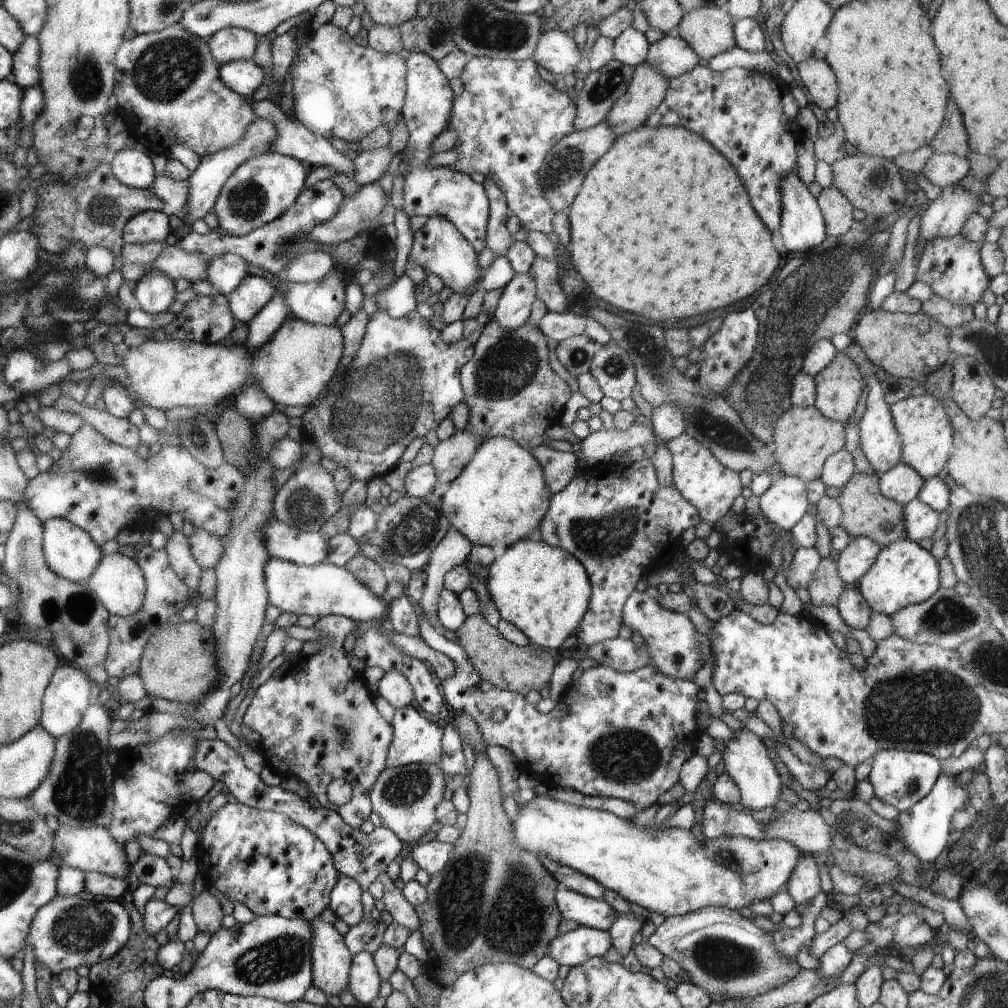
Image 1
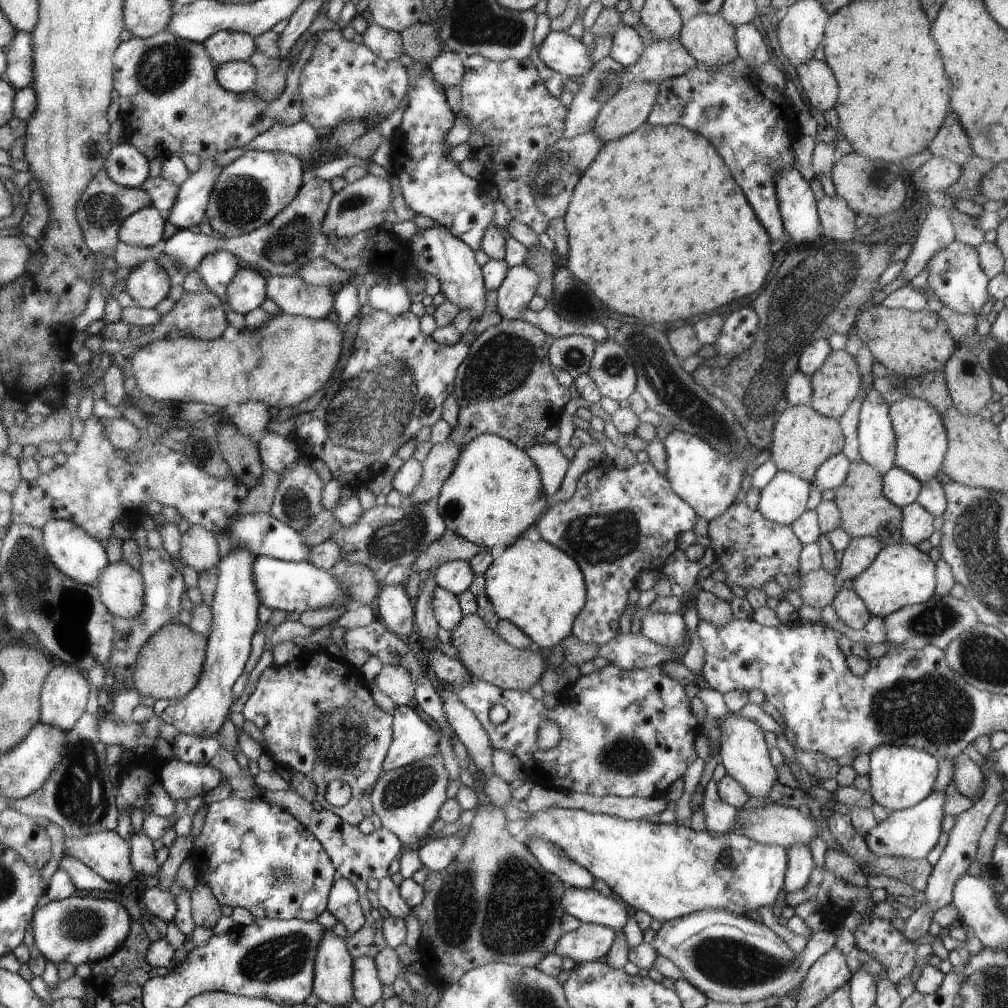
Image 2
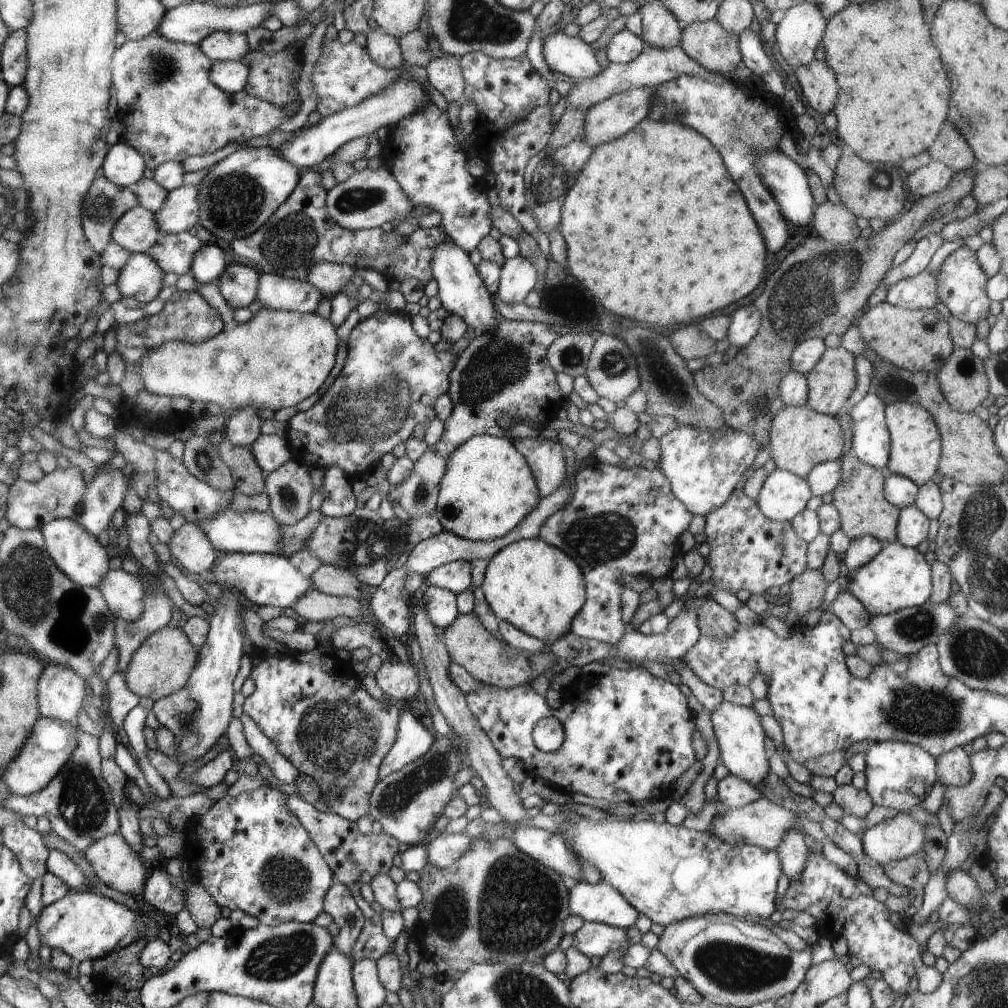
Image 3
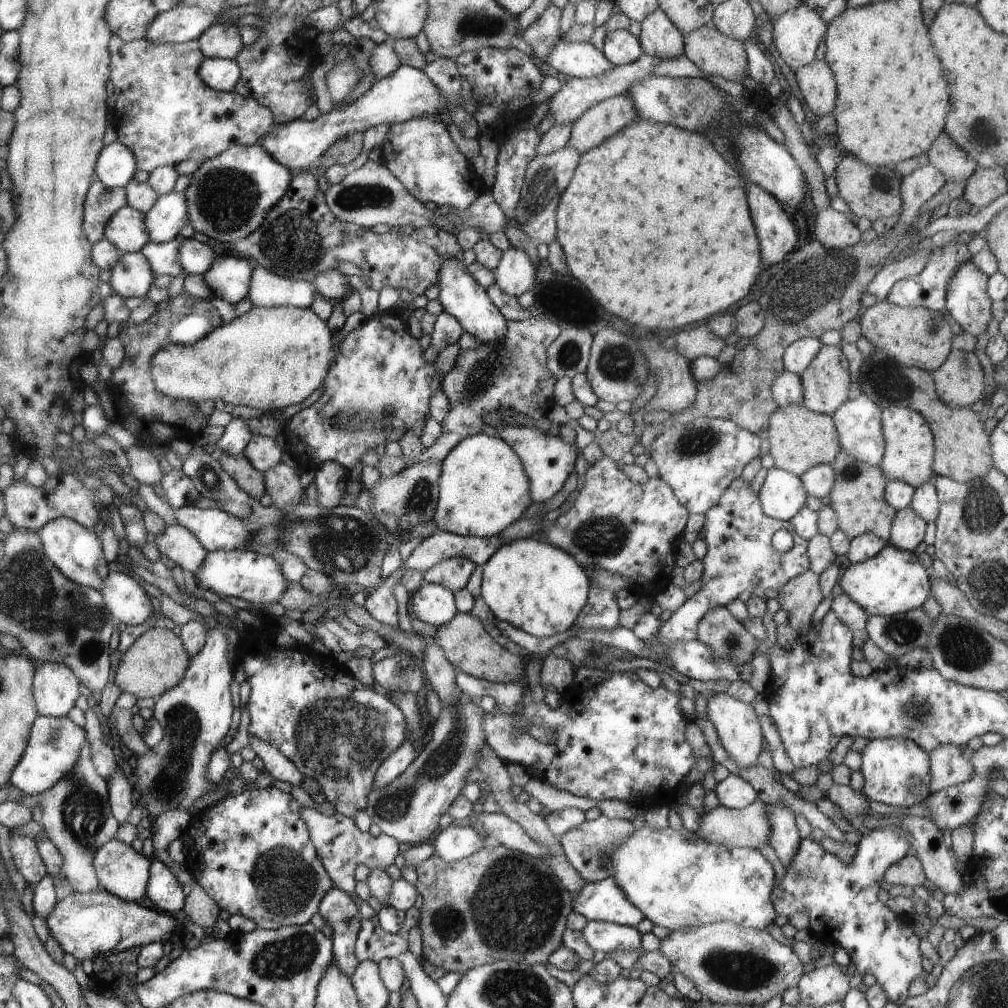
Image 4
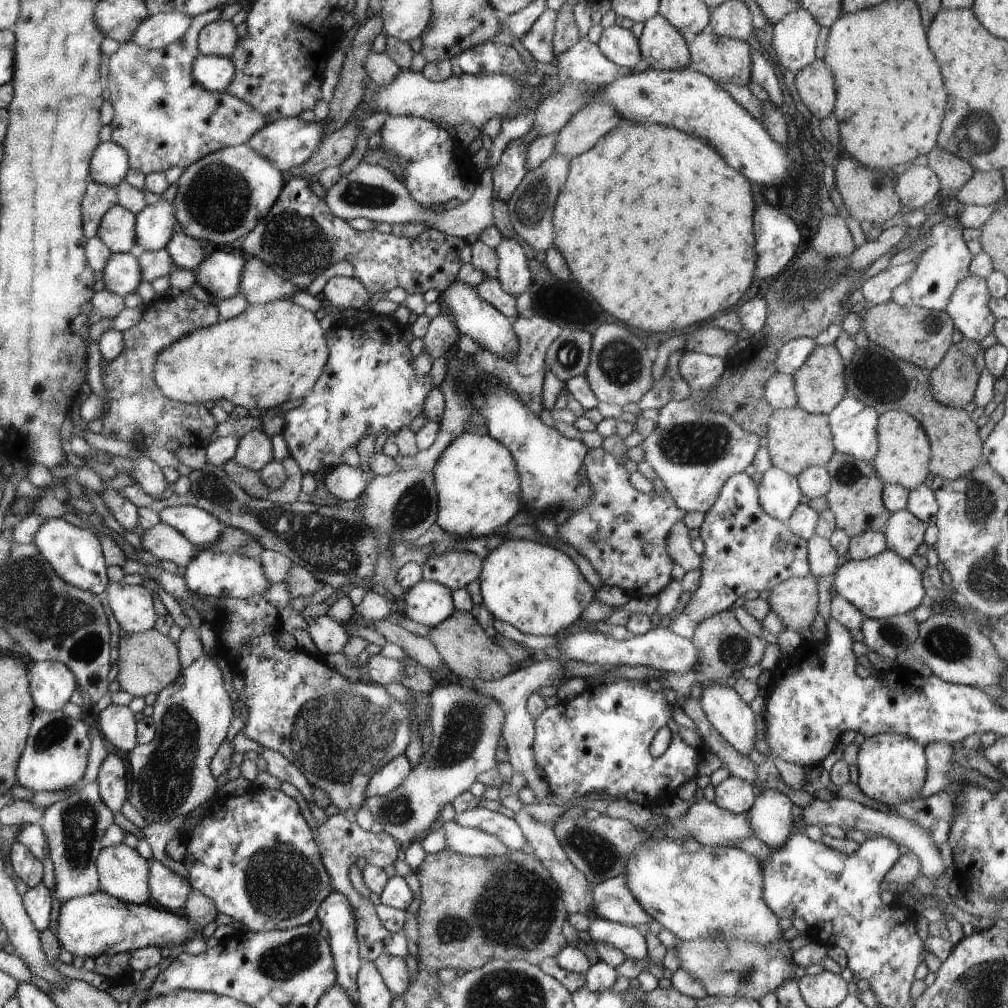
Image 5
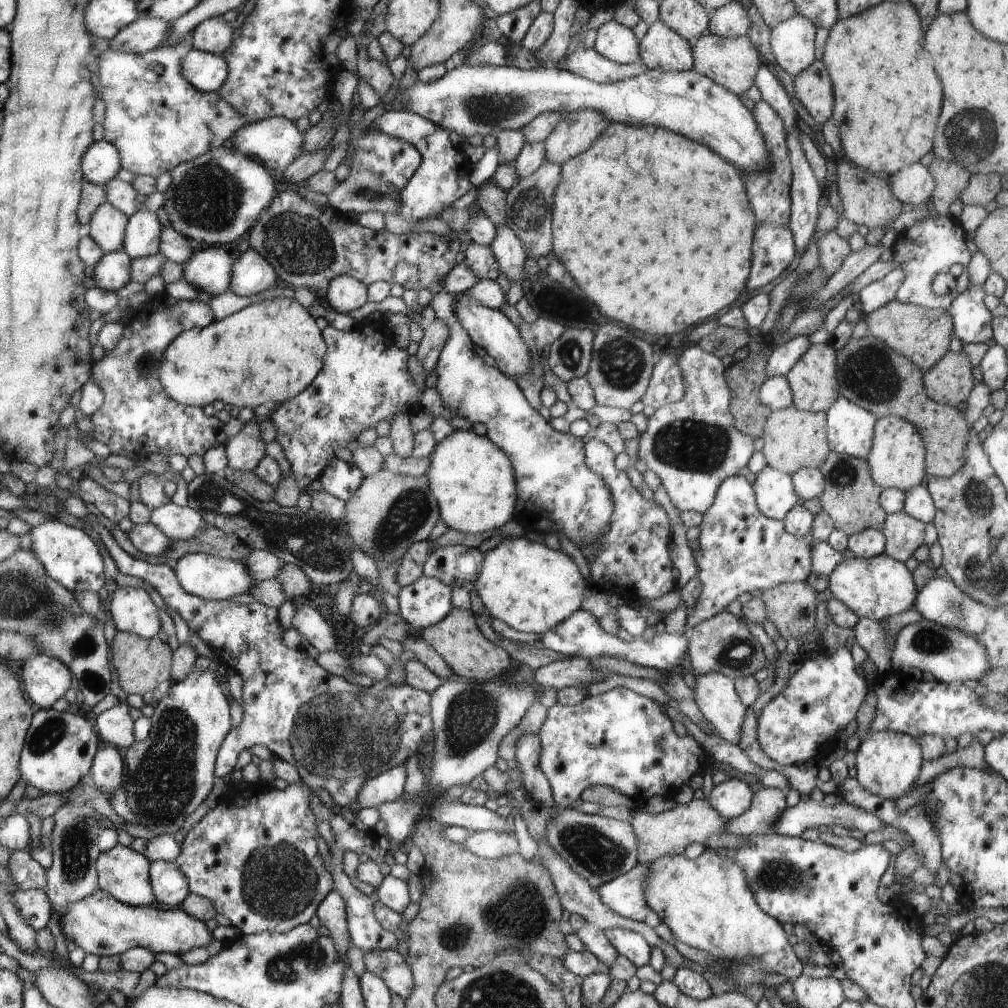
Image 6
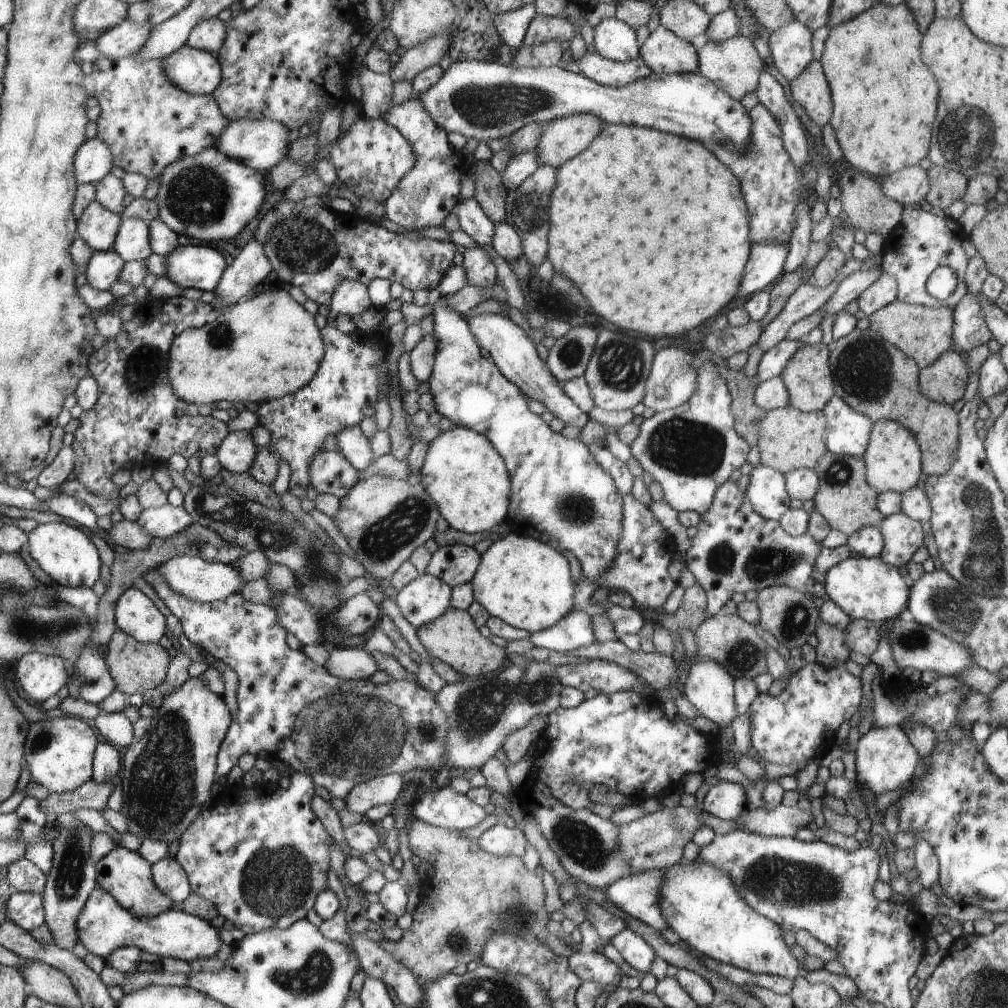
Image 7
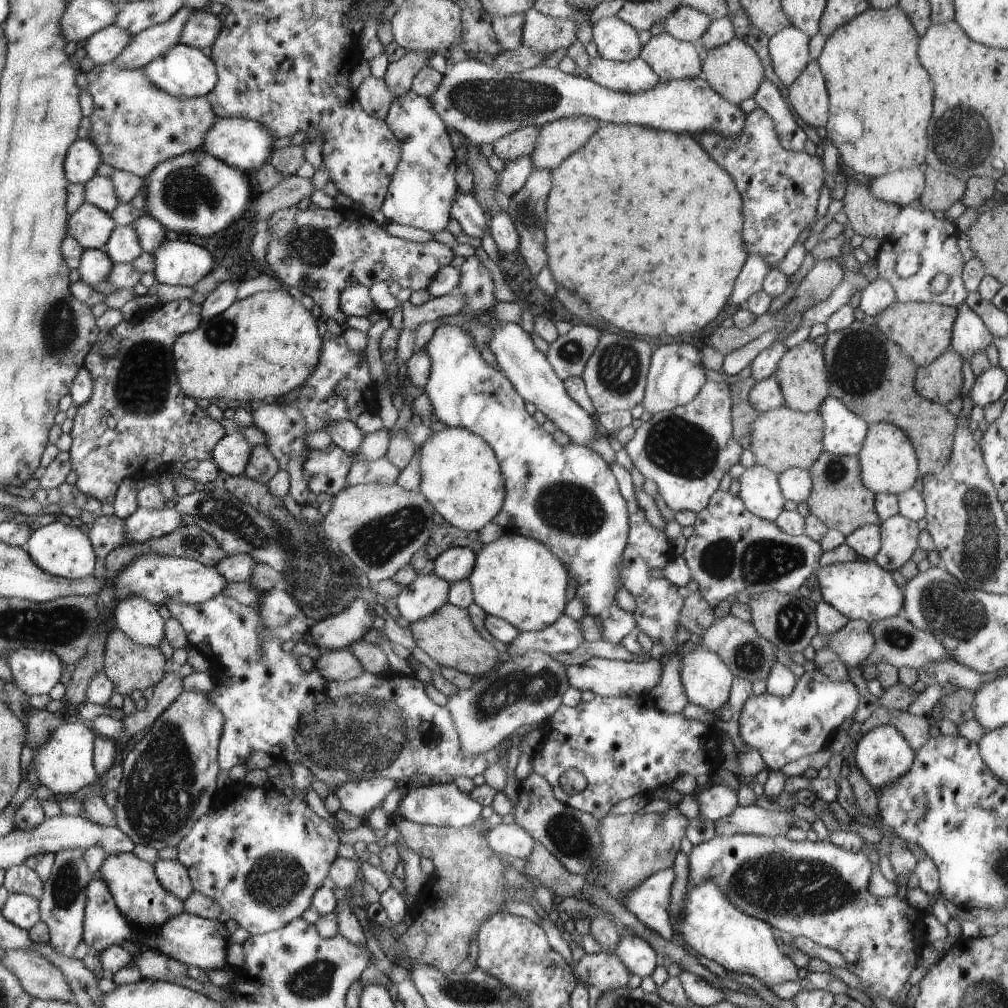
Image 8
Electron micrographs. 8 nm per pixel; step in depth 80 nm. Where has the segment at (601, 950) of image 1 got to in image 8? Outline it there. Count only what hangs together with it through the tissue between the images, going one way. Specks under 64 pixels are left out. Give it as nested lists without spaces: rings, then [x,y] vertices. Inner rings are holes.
[[[624,934],[616,944],[616,954],[631,975],[652,977],[660,964],[659,956],[648,942],[636,935]]]

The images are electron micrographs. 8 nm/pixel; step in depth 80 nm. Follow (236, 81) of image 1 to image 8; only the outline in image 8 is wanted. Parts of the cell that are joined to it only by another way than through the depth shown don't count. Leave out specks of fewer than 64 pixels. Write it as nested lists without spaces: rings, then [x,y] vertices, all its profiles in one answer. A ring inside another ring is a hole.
[[[176,44],[168,54],[142,67],[142,74],[152,80],[159,90],[164,90],[176,98],[199,98],[212,93],[218,83],[217,64],[210,60],[200,49],[190,48],[184,44]]]

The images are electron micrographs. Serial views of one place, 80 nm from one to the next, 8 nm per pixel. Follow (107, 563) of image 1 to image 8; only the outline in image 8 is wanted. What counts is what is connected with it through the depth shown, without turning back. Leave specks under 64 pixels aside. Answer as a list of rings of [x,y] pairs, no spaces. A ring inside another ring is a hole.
[[[130,594],[120,600],[114,610],[116,629],[128,635],[134,643],[159,648],[164,640],[164,618],[158,610],[146,598]]]

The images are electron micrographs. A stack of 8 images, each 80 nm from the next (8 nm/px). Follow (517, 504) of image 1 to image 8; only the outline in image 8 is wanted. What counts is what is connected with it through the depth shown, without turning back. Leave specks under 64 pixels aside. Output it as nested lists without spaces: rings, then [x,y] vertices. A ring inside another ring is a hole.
[[[448,427],[434,432],[419,450],[419,492],[445,522],[467,532],[480,532],[488,523],[494,523],[506,500],[506,484],[500,462],[486,440],[470,430]]]

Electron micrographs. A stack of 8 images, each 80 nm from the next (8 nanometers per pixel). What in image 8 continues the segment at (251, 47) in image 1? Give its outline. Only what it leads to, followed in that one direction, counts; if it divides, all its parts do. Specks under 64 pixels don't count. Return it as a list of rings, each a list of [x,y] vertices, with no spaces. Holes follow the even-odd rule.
[[[203,9],[198,14],[192,14],[184,24],[180,44],[194,46],[200,50],[212,49],[221,32],[220,18],[212,14],[209,9]]]

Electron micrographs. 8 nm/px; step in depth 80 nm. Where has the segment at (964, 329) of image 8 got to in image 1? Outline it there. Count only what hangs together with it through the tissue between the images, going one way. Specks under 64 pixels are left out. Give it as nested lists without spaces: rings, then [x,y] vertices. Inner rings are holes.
[[[958,234],[952,238],[932,238],[922,244],[918,237],[916,248],[920,248],[920,258],[915,262],[914,277],[916,281],[928,284],[940,298],[958,304],[958,306],[974,306],[982,299],[989,286],[990,279],[986,270],[982,267],[980,259],[981,244],[972,242],[968,238]]]

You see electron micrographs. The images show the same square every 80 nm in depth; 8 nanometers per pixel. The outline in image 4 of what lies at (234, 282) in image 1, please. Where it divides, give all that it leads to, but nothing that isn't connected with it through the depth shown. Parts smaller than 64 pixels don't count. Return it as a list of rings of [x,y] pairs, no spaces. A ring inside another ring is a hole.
[[[192,237],[182,241],[178,247],[178,256],[184,273],[203,276],[210,270],[211,264],[218,255],[208,244]]]

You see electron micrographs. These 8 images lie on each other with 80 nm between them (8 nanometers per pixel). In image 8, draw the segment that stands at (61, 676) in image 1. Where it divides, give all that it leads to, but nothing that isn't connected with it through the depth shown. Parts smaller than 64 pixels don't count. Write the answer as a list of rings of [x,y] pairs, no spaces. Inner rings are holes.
[[[34,649],[16,650],[6,658],[12,678],[28,697],[49,694],[60,683],[61,659],[53,654]]]

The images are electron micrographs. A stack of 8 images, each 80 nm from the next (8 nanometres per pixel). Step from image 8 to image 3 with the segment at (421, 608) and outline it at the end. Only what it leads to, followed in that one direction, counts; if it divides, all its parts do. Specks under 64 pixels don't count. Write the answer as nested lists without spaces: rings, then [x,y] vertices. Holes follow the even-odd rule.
[[[429,585],[423,595],[423,604],[430,622],[436,627],[445,629],[453,624],[461,611],[458,610],[457,598],[453,591]]]

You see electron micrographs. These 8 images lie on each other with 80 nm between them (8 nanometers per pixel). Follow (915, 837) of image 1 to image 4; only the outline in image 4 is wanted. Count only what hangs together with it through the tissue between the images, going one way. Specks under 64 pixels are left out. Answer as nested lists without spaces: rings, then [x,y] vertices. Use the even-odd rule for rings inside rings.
[[[886,827],[871,830],[870,834],[862,835],[857,843],[857,851],[851,863],[843,863],[835,854],[827,851],[820,843],[813,841],[810,836],[802,836],[794,858],[791,858],[783,880],[775,878],[770,900],[777,915],[789,918],[795,912],[804,912],[808,915],[808,930],[819,940],[826,943],[838,943],[850,956],[851,963],[856,966],[858,974],[872,974],[876,982],[883,988],[889,1002],[899,1006],[908,1000],[908,987],[916,978],[926,980],[929,988],[935,983],[930,974],[923,971],[922,953],[920,953],[920,937],[914,932],[914,925],[904,922],[898,913],[885,906],[878,892],[883,886],[885,870],[898,862],[908,852],[909,842],[907,833],[903,829]]]

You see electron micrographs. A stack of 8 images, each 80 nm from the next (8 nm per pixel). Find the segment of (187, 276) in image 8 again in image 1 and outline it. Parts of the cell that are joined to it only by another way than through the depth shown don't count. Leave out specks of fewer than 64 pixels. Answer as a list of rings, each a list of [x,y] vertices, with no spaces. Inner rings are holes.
[[[248,275],[236,292],[226,295],[230,311],[245,330],[248,322],[252,322],[271,301],[276,289],[262,276]]]

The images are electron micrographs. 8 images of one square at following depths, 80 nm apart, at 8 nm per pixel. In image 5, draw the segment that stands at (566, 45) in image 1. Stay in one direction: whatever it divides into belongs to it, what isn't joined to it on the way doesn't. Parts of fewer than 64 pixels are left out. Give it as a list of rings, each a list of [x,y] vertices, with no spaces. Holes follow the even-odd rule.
[[[588,38],[574,43],[566,52],[554,56],[554,63],[559,68],[559,76],[576,79],[593,85],[609,85],[611,82],[633,72],[630,67],[623,67],[608,60]]]

